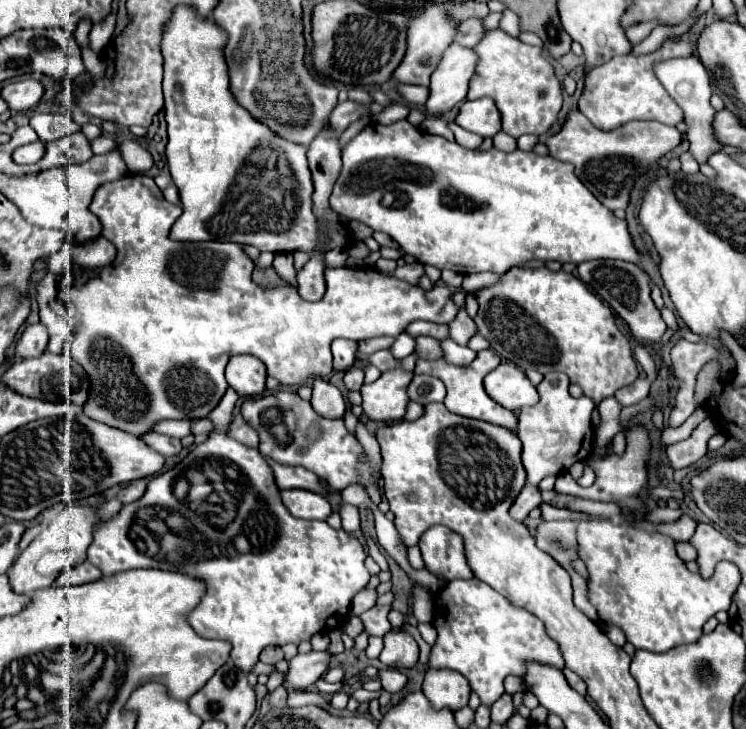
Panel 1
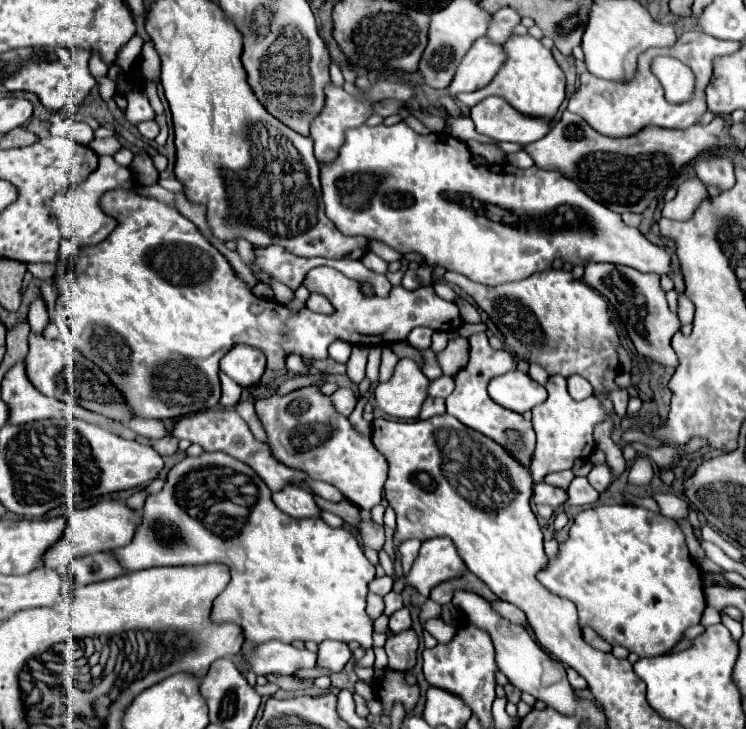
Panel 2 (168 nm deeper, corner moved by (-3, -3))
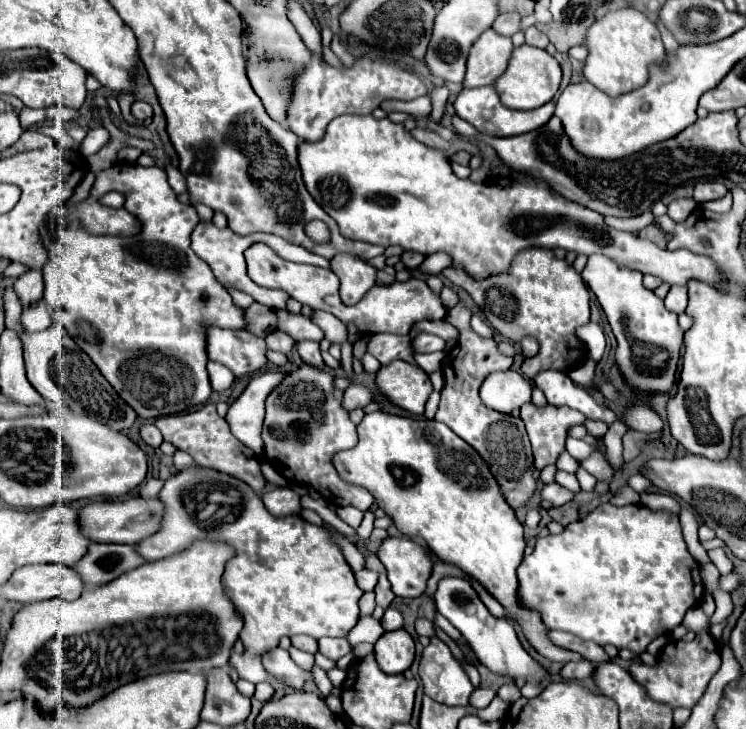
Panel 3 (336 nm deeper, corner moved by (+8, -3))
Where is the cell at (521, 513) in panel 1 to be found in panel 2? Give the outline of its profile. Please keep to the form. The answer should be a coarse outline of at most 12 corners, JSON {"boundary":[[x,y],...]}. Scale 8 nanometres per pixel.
{"boundary":[[536,483],[532,501],[556,509],[566,501],[566,491]]}

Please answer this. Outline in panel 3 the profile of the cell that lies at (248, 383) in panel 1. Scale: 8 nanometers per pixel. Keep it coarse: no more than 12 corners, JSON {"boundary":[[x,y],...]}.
{"boundary":[[209,327],[207,357],[237,377],[261,369],[265,341]]}

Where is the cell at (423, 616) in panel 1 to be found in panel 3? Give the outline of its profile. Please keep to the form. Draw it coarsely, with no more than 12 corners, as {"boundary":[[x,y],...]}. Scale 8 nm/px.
{"boundary":[[407,537],[381,541],[397,597],[419,597],[433,563]]}

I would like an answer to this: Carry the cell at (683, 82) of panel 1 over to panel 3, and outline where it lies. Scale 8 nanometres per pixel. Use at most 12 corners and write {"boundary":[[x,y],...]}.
{"boundary":[[719,181],[695,185],[695,203],[725,197],[727,187]]}

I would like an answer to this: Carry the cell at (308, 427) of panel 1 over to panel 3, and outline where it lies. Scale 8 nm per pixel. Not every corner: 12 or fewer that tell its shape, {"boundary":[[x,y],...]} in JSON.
{"boundary":[[311,365],[285,371],[265,401],[267,461],[329,505],[367,511],[331,455],[355,425]]}

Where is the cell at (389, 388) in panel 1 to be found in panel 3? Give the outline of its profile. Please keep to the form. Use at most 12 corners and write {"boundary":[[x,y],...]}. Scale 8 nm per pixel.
{"boundary":[[407,361],[377,371],[391,403],[423,415],[433,393],[429,375]]}

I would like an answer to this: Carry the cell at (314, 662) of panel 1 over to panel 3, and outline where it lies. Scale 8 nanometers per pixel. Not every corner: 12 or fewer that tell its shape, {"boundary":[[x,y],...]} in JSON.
{"boundary":[[321,637],[319,653],[337,661],[351,653],[345,637]]}

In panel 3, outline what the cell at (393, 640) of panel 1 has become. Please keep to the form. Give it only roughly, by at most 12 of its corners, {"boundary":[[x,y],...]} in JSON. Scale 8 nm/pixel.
{"boundary":[[405,629],[383,633],[375,659],[389,675],[415,659],[415,641]]}

